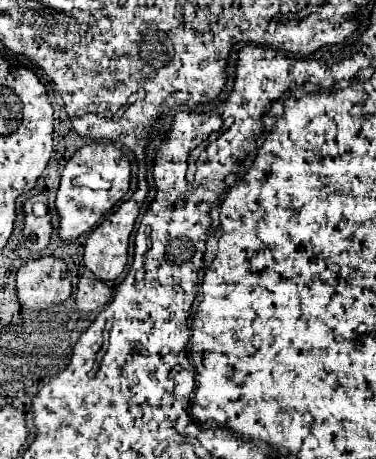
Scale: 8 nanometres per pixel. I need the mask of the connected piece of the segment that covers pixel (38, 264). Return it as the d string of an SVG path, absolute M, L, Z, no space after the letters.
M40 257L20 267L16 293L24 309L42 311L64 303L72 293L68 267L56 257Z

